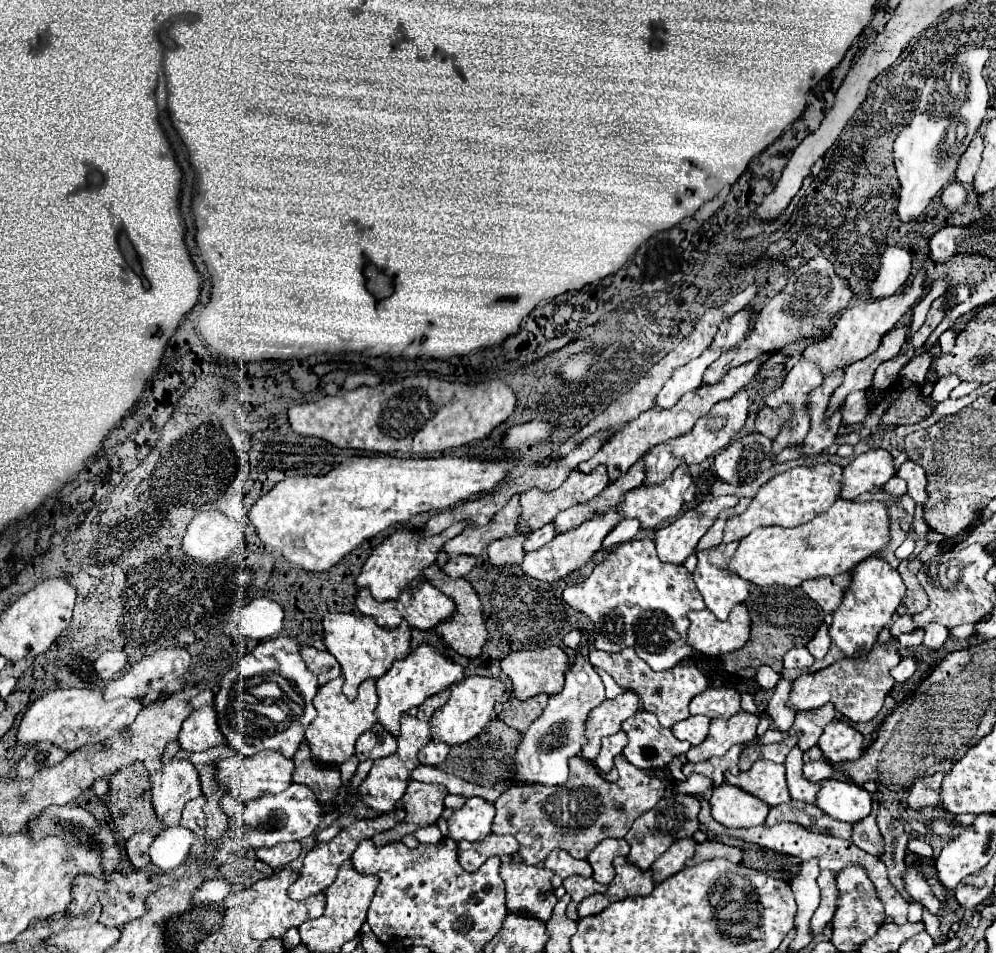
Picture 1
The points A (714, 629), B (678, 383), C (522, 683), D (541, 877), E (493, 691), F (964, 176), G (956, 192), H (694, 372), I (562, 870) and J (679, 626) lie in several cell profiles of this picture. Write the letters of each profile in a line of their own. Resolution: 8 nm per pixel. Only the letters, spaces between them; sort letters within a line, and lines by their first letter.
A
B H
C
D
E
F
G
I
J

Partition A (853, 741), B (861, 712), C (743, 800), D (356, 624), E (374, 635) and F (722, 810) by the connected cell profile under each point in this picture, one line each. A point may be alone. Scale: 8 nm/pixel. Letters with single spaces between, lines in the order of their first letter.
A
B
C F
D E

